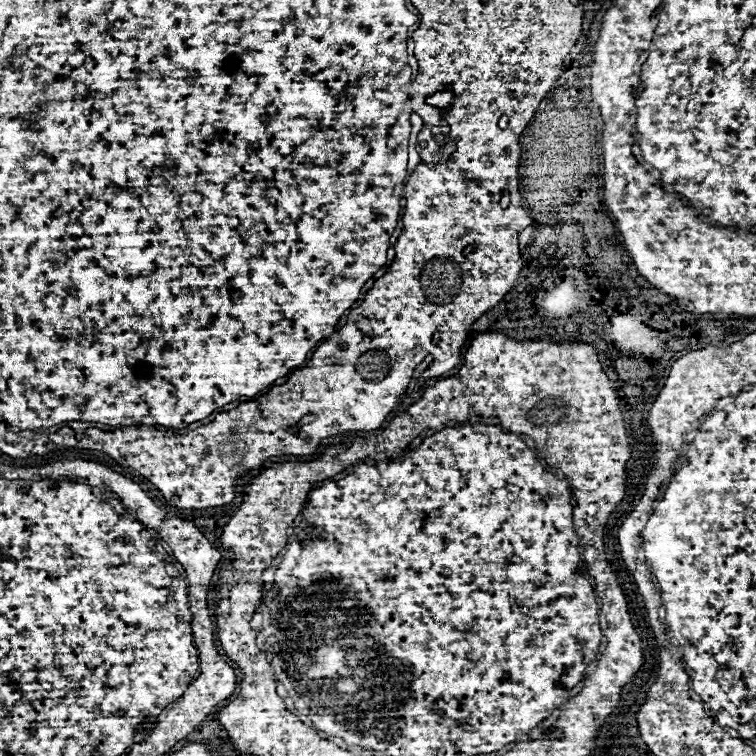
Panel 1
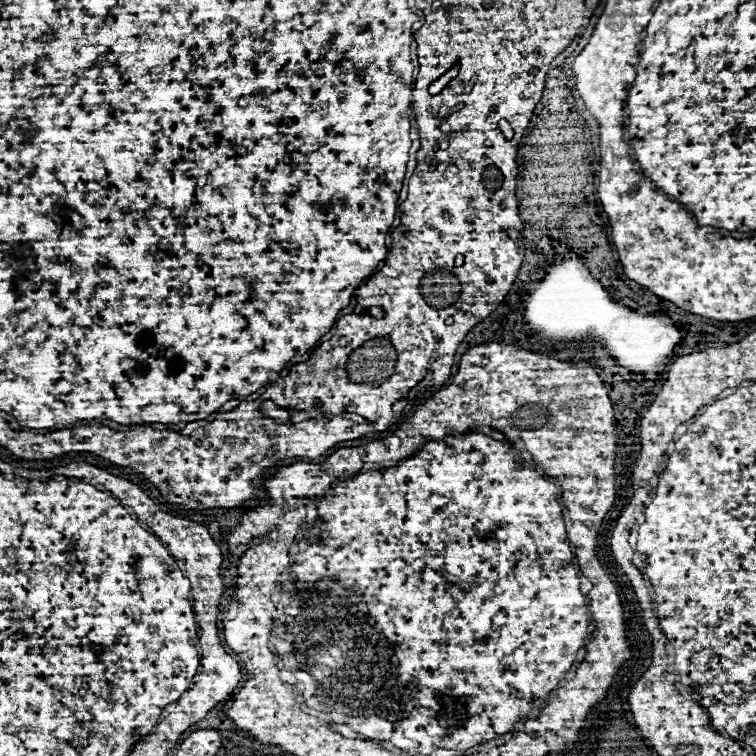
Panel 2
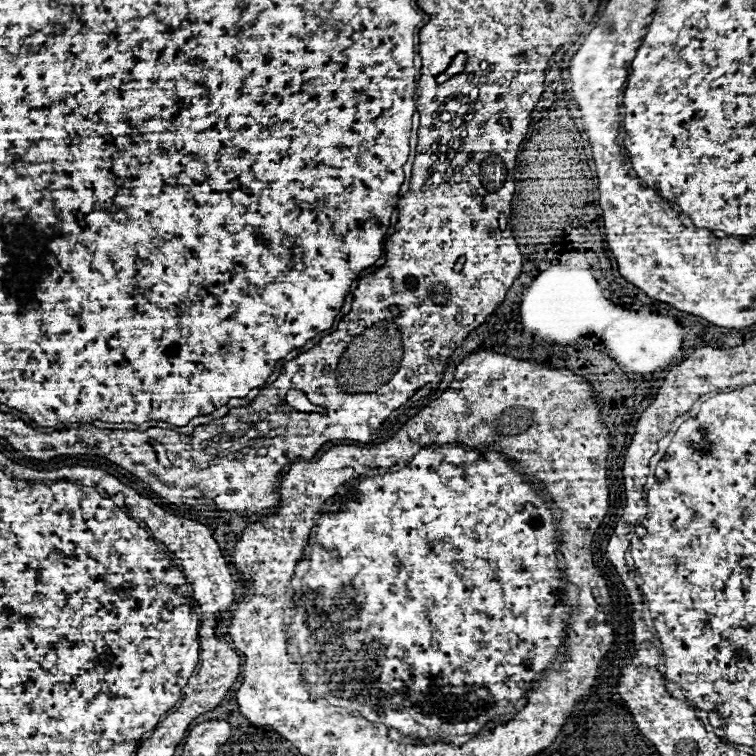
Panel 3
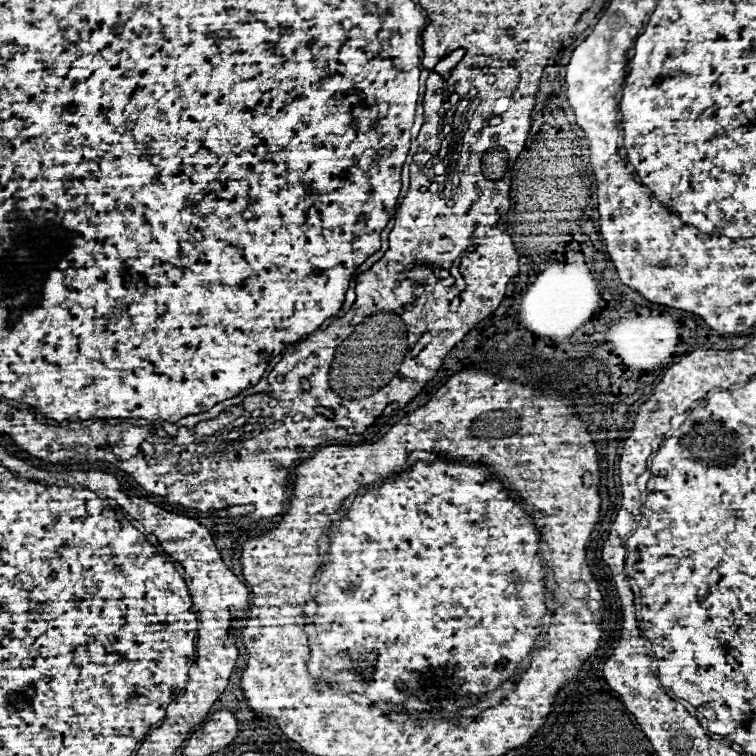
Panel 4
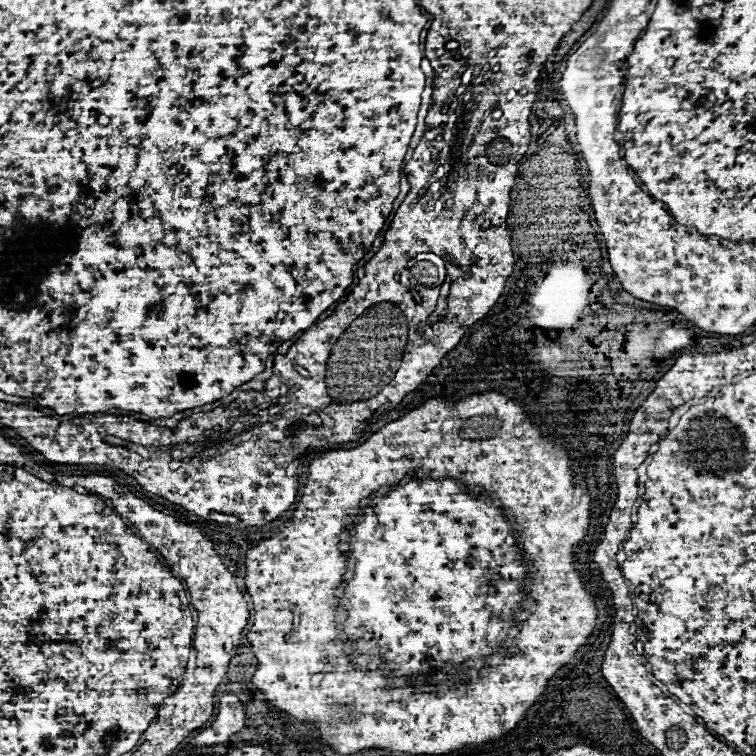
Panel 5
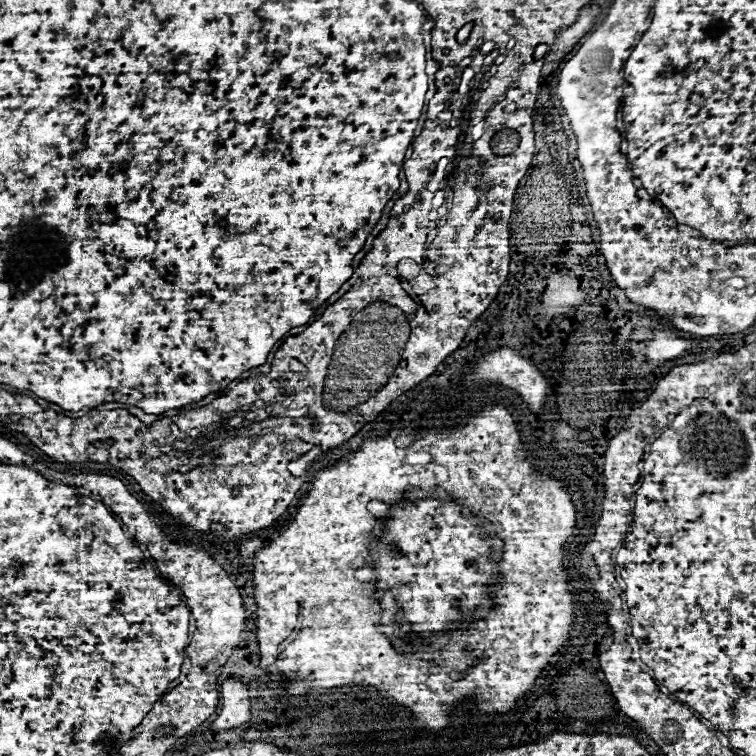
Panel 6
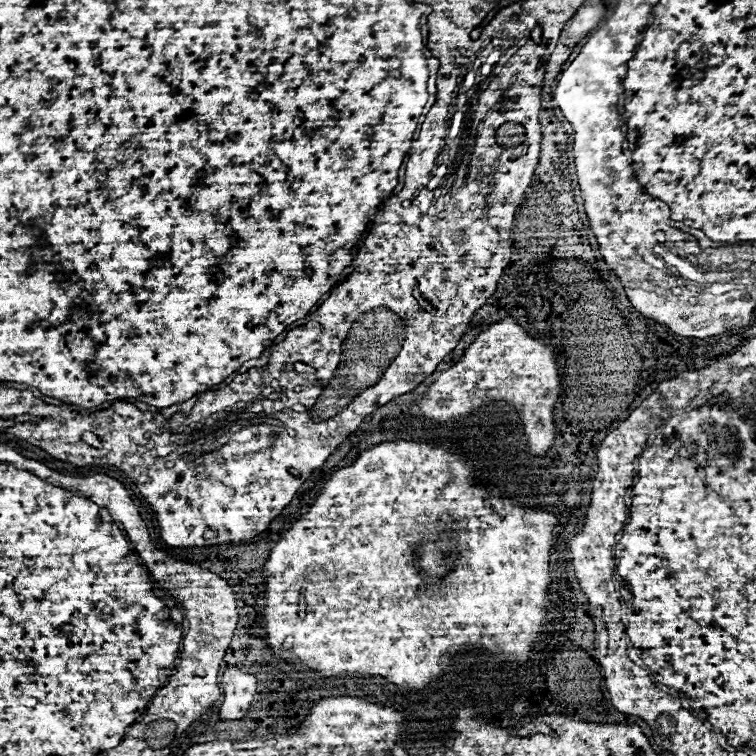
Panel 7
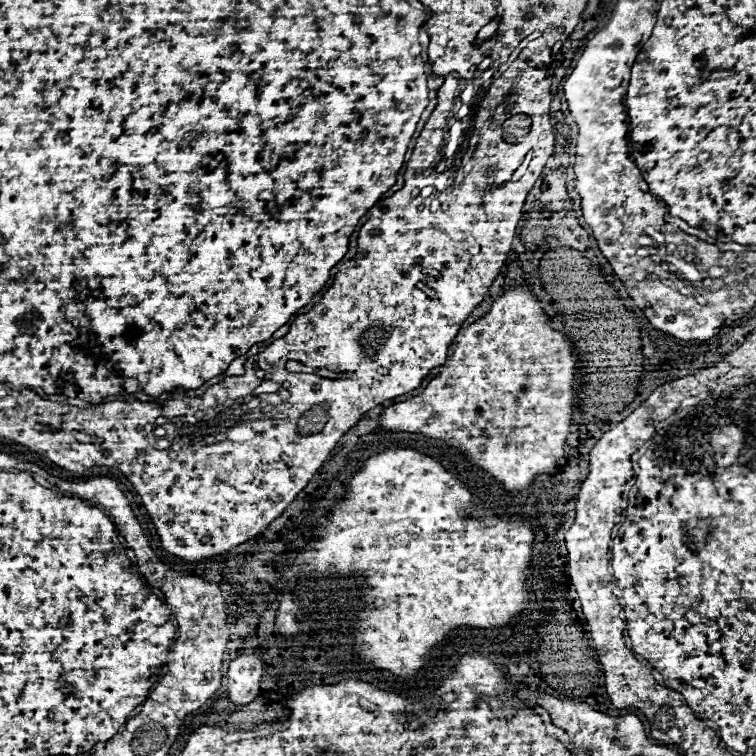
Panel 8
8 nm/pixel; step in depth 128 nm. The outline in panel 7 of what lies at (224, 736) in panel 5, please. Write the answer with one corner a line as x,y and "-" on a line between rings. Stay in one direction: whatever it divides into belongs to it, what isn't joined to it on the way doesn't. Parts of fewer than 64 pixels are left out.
230,666
222,674
222,690
224,702
220,706
222,720
240,720
246,716
254,694
256,694
258,680
254,674
246,674
236,666

